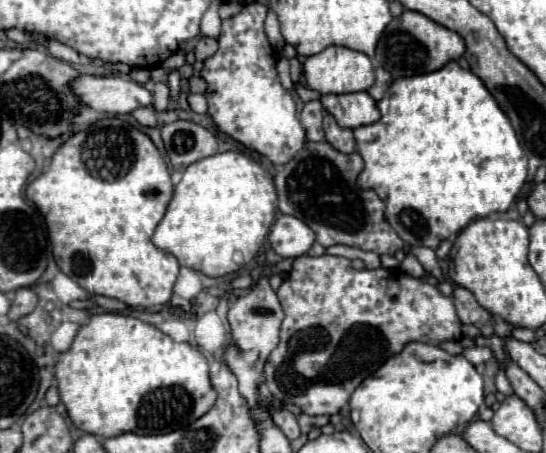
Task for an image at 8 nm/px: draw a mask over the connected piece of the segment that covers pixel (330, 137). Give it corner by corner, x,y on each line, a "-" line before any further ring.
332,116
324,118
324,132
326,132
326,142
330,142
336,150
340,150
344,154
350,154
356,150
354,132
350,128
338,126

